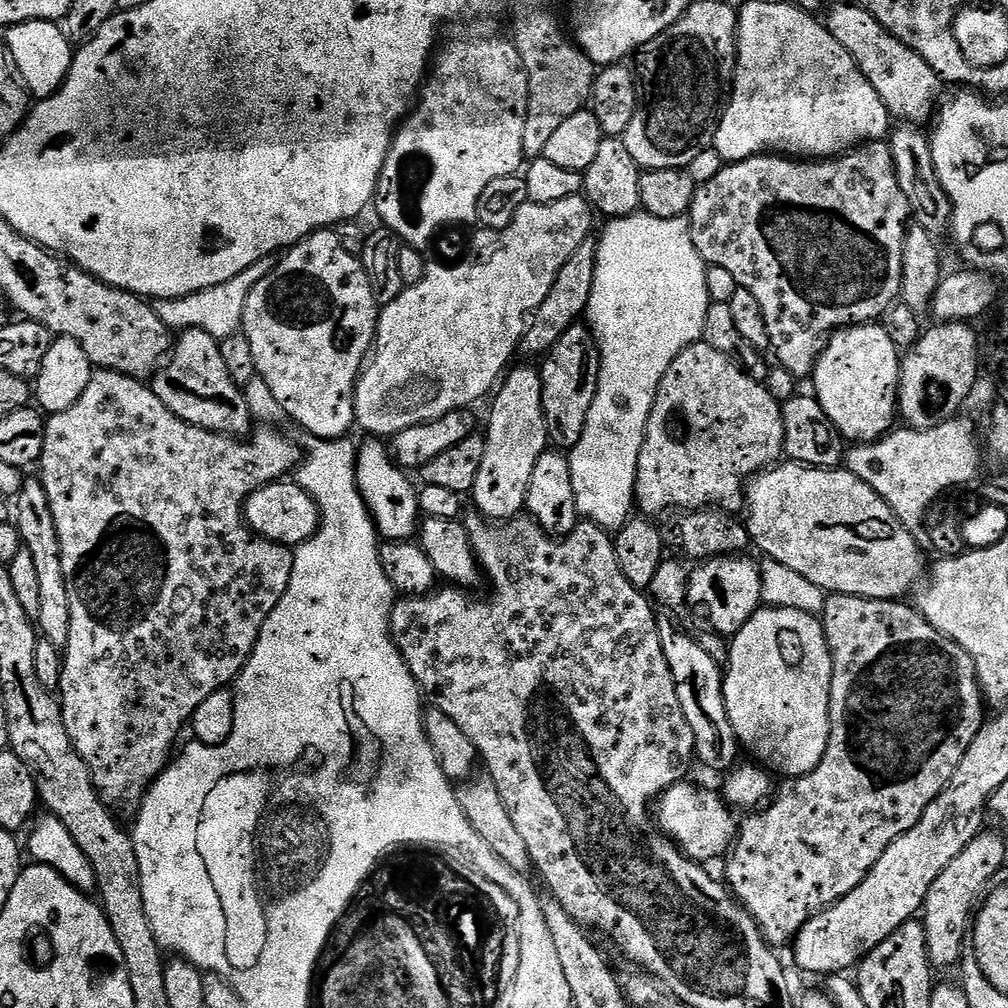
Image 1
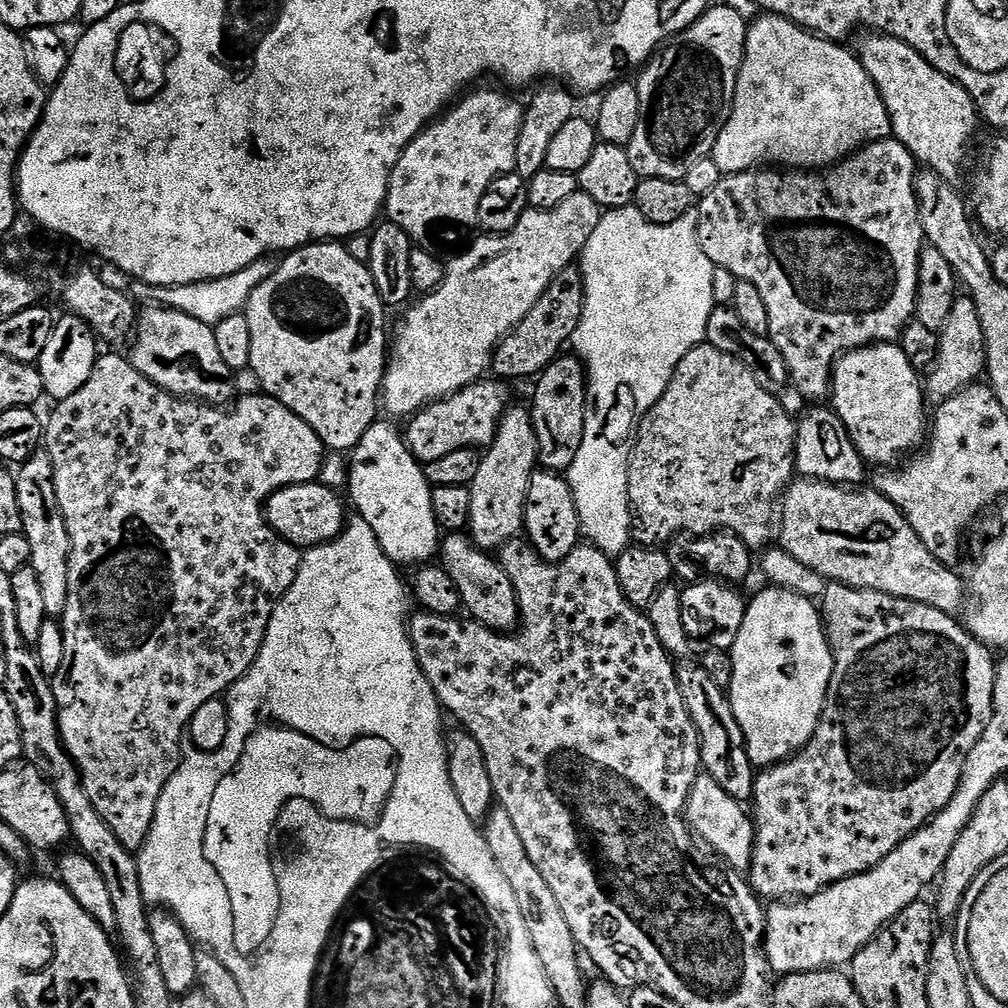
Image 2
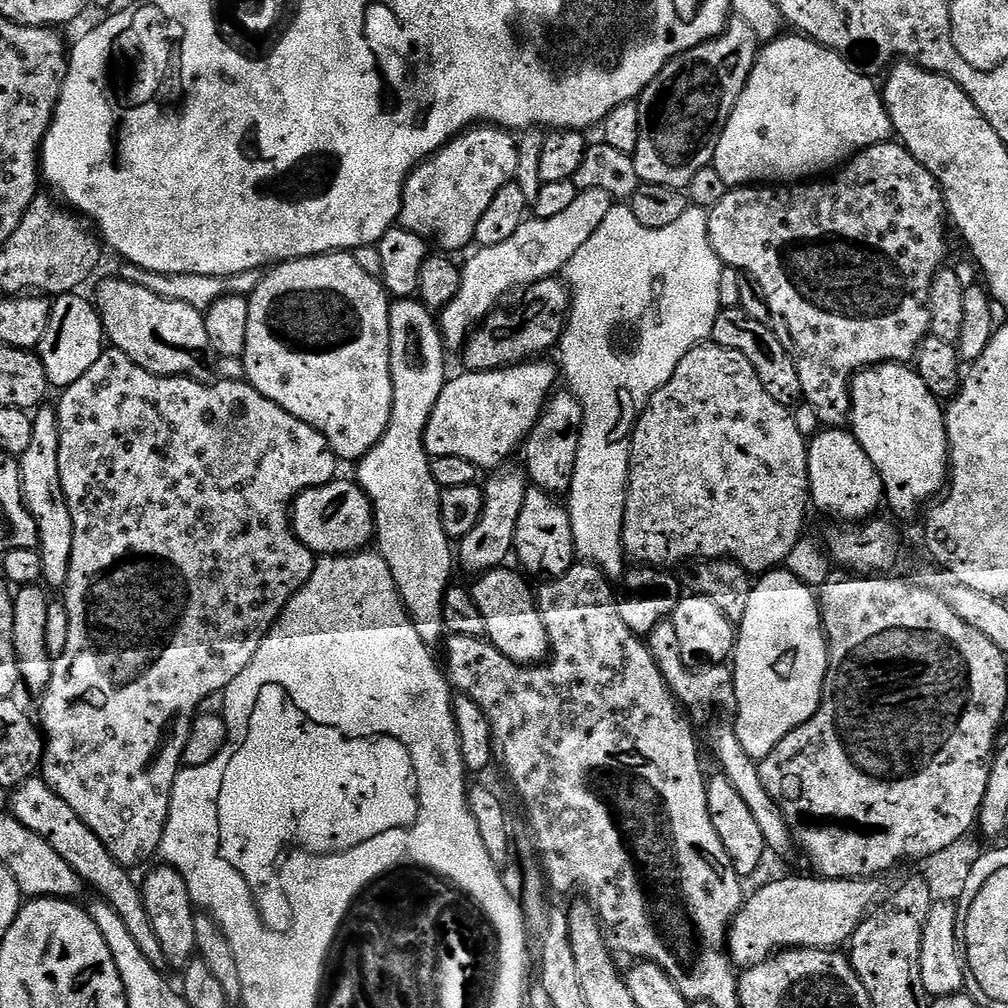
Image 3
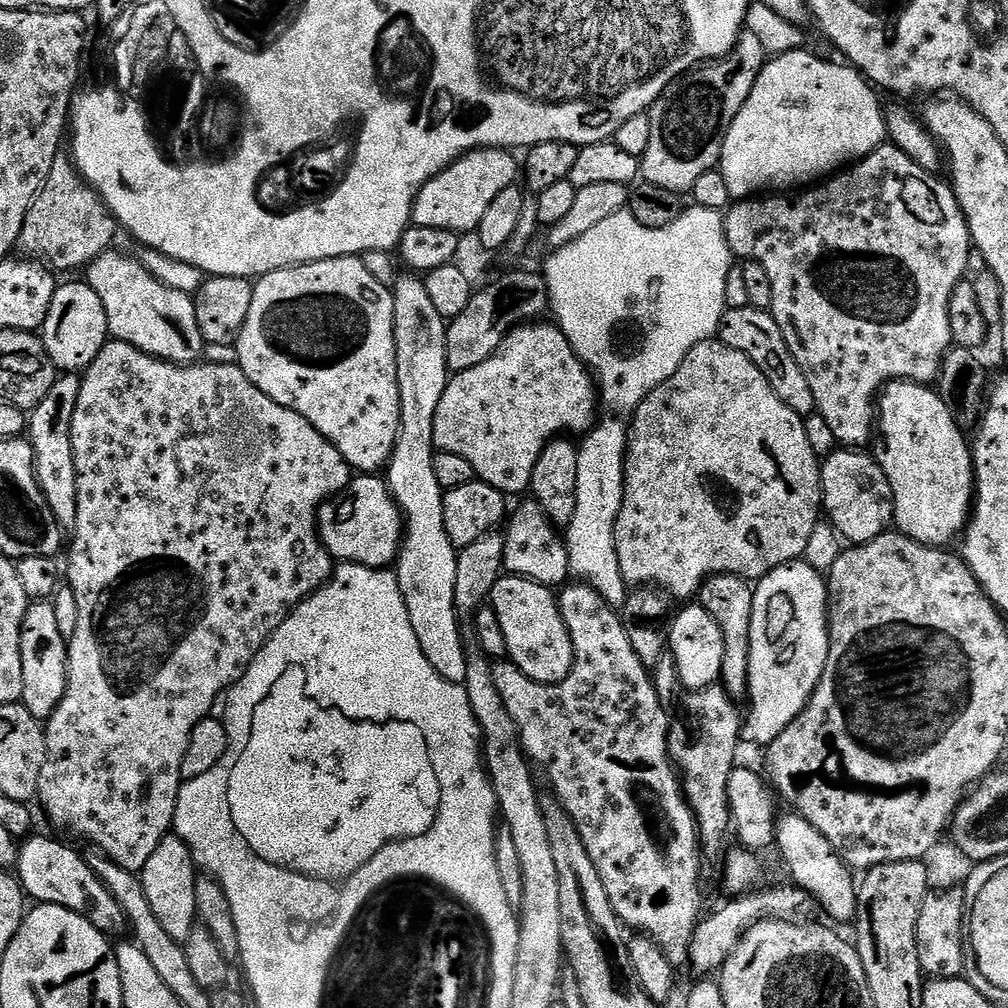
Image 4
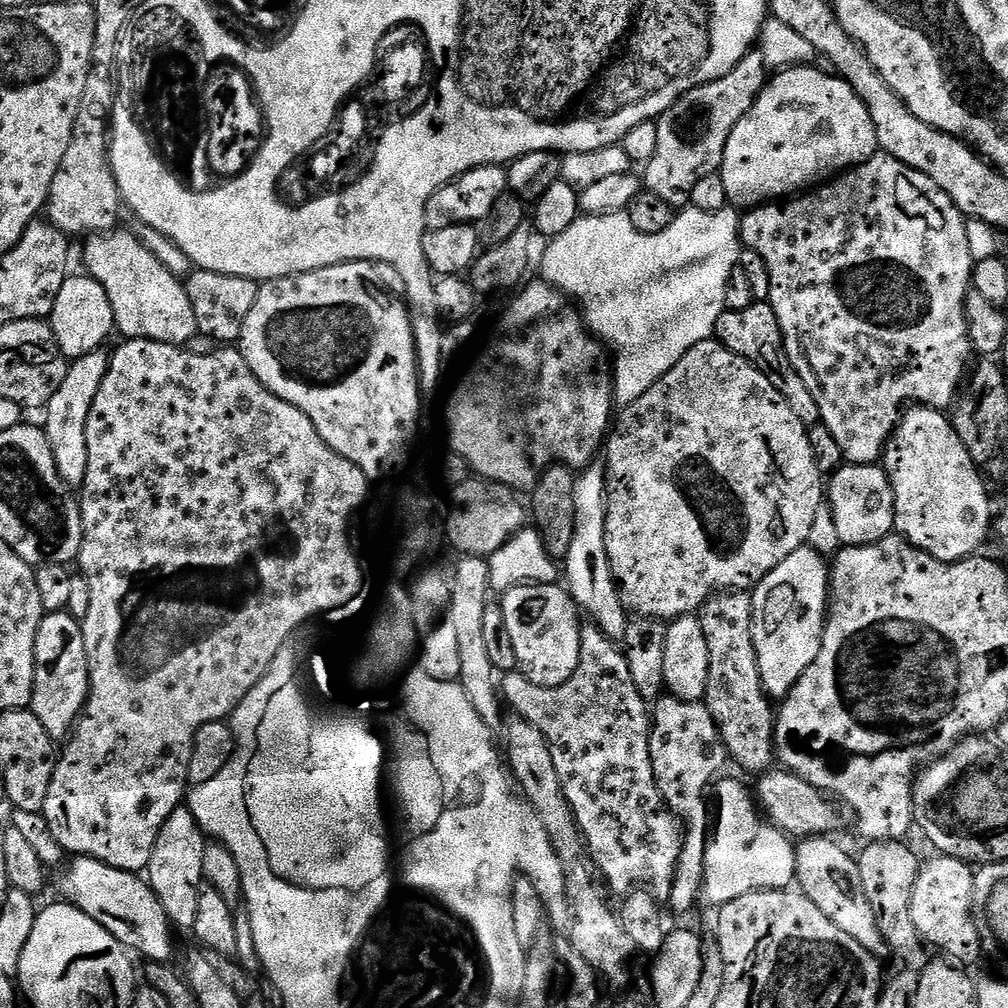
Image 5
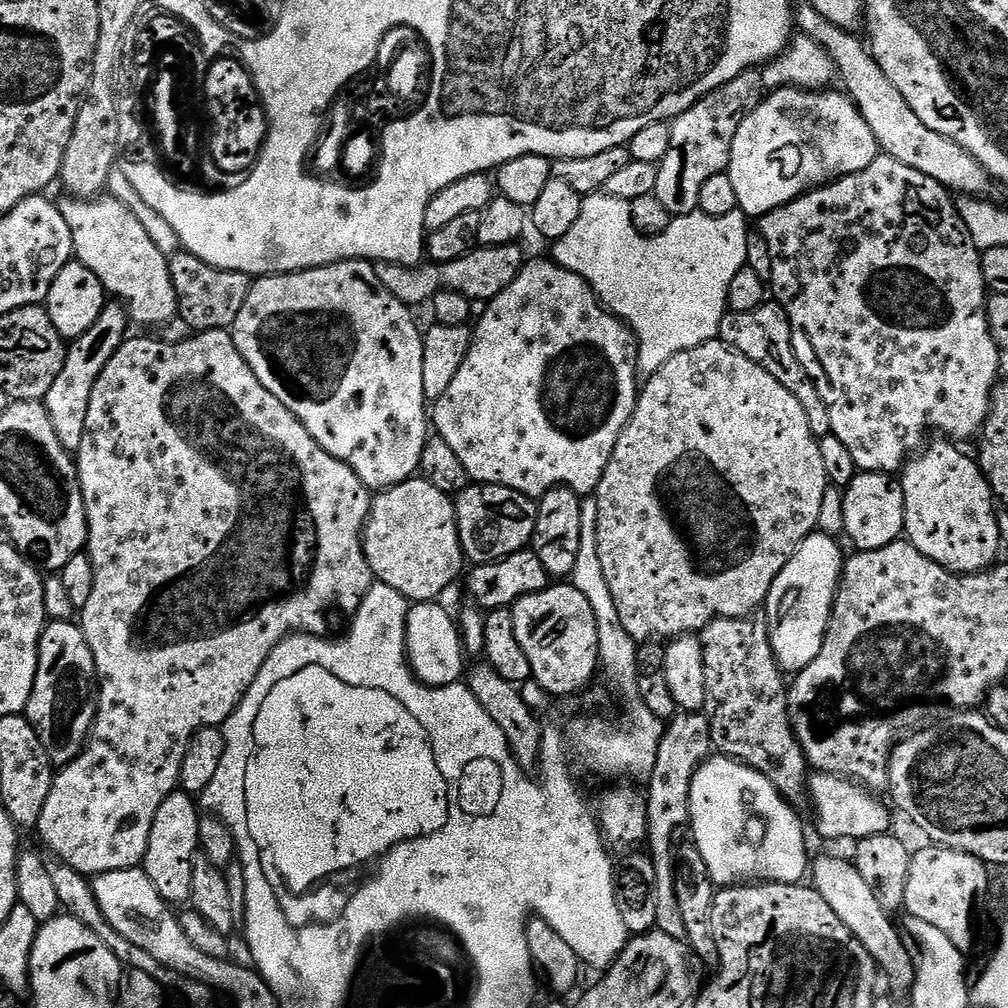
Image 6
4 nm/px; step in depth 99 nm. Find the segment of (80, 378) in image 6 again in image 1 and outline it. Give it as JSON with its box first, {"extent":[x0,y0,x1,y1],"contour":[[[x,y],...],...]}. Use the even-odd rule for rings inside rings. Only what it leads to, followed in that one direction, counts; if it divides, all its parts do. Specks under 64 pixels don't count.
{"extent":[14,478,70,650],"contour":[[[39,478],[25,479],[20,487],[20,492],[14,498],[14,523],[20,531],[23,547],[34,558],[38,586],[42,589],[35,623],[43,639],[54,642],[54,646],[62,650],[70,638],[70,594],[66,594],[66,578],[62,574],[58,530],[54,526],[54,514],[50,512],[50,498],[46,498],[46,486]]]}

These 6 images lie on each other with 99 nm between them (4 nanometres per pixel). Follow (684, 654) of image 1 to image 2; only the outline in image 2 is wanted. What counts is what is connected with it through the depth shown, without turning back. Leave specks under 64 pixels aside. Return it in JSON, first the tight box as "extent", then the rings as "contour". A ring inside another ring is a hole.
{"extent":[676,666,754,802],"contour":[[[703,666],[681,667],[677,671],[676,681],[682,690],[682,702],[686,702],[686,710],[696,723],[703,771],[710,778],[714,778],[714,782],[718,782],[718,786],[722,786],[722,790],[726,790],[730,798],[741,802],[751,801],[754,766],[746,754],[744,735],[738,726],[738,718],[734,718],[732,704],[728,701],[728,693],[722,687],[721,681],[711,676]]]}

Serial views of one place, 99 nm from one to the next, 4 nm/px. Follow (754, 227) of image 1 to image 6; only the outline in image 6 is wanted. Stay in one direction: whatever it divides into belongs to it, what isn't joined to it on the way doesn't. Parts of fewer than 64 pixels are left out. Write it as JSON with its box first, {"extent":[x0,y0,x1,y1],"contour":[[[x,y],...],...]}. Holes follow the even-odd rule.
{"extent":[758,154,1002,473],"contour":[[[881,154],[866,166],[866,170],[843,176],[822,188],[814,188],[786,206],[759,217],[758,235],[766,242],[766,250],[770,250],[770,292],[776,295],[773,296],[775,303],[782,306],[790,322],[794,354],[798,354],[798,362],[802,362],[802,370],[806,370],[810,382],[814,382],[822,402],[826,402],[832,435],[850,450],[860,472],[899,473],[909,459],[925,447],[928,432],[936,431],[953,442],[979,437],[990,410],[992,391],[996,381],[1001,379],[1002,349],[990,334],[988,296],[980,265],[981,249],[970,238],[957,201],[952,200],[955,200],[953,193],[934,182],[934,178],[926,178],[926,174],[918,174],[918,170],[910,170],[910,166],[902,166],[902,162]]]}

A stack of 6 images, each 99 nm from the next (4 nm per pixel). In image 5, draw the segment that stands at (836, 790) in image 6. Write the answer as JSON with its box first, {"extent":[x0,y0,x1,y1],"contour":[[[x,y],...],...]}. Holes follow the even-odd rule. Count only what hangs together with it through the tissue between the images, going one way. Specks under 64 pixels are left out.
{"extent":[754,770,841,838],"contour":[[[769,770],[763,773],[757,779],[760,781],[757,782],[756,788],[754,784],[754,795],[763,815],[789,838],[827,837],[832,834],[840,824],[841,809],[821,789],[810,786],[810,782],[806,782],[798,774],[787,770],[776,771]]]}

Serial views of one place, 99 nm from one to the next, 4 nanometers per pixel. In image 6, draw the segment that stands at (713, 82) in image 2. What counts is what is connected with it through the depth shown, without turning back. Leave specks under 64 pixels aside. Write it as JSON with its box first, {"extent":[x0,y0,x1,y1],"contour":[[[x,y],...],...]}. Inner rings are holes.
{"extent":[654,70,766,218],"contour":[[[753,70],[738,74],[726,86],[703,96],[690,110],[671,121],[670,150],[658,165],[658,182],[654,195],[673,218],[688,216],[699,209],[698,198],[702,186],[714,178],[714,174],[728,171],[730,150],[734,146],[734,134],[738,126],[759,106],[766,95],[762,82],[762,71]]]}

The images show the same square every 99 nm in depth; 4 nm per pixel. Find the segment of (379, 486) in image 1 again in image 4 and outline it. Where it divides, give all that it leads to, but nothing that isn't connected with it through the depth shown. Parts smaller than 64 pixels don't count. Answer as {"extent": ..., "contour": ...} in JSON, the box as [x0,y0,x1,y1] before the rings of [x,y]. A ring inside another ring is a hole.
{"extent":[386,274,468,684],"contour":[[[404,274],[397,279],[392,293],[394,298],[394,342],[396,343],[396,361],[398,362],[398,394],[400,395],[400,429],[398,430],[398,438],[396,445],[392,451],[392,457],[389,458],[386,465],[386,483],[388,491],[391,492],[396,505],[400,507],[400,515],[404,518],[404,534],[400,541],[400,551],[397,555],[394,565],[394,571],[398,578],[398,586],[402,590],[402,598],[406,602],[406,610],[410,614],[410,626],[414,626],[414,634],[418,634],[418,646],[422,646],[422,654],[426,654],[426,662],[430,662],[430,666],[434,666],[434,670],[438,670],[438,674],[442,674],[442,678],[446,678],[446,682],[454,682],[455,684],[463,684],[466,678],[466,666],[468,665],[468,654],[466,651],[466,643],[460,637],[461,617],[456,610],[454,602],[454,581],[458,574],[458,562],[456,561],[457,549],[450,542],[450,534],[446,534],[446,522],[444,521],[444,493],[445,489],[438,486],[438,478],[434,478],[434,458],[432,453],[436,448],[434,442],[434,414],[438,410],[438,402],[442,402],[442,394],[446,390],[450,379],[448,363],[446,362],[446,334],[448,333],[448,324],[442,318],[442,314],[438,314],[438,310],[434,307],[434,301],[426,294],[426,286],[423,279],[417,278],[412,274]]]}

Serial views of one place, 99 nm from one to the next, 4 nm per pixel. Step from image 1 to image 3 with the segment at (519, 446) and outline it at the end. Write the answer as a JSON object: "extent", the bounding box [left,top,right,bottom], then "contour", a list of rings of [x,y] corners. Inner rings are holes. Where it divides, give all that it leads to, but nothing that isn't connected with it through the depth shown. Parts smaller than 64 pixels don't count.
{"extent":[458,466,530,574],"contour":[[[505,466],[491,473],[488,481],[483,481],[484,505],[480,511],[480,521],[466,538],[458,541],[458,564],[471,574],[483,574],[492,568],[499,568],[507,556],[514,552],[514,530],[518,530],[518,514],[522,512],[522,498],[526,498],[530,481],[523,467]]]}

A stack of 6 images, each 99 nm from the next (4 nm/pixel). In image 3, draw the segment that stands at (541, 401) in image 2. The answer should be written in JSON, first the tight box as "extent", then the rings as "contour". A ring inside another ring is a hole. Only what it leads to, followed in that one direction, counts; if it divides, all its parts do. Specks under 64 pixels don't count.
{"extent":[522,391,584,498],"contour":[[[553,391],[548,397],[538,422],[533,426],[527,440],[524,441],[522,467],[531,487],[540,488],[557,498],[564,498],[572,491],[574,466],[578,462],[578,442],[584,425],[584,407],[571,391],[560,391]]]}

